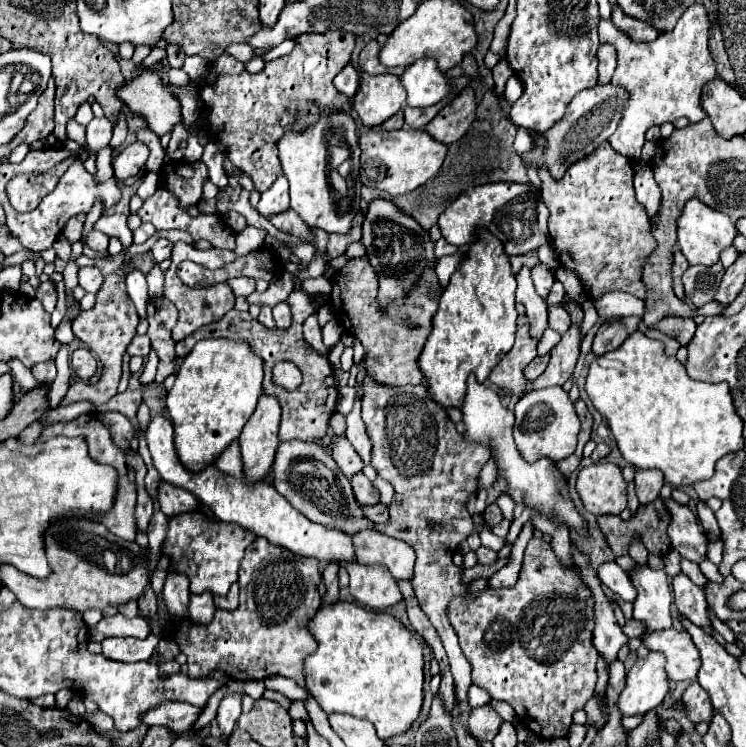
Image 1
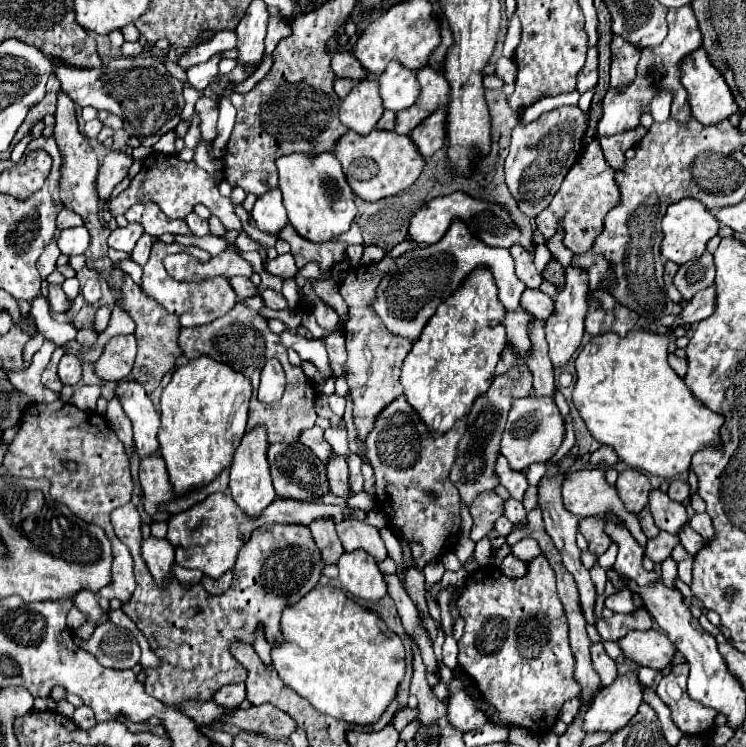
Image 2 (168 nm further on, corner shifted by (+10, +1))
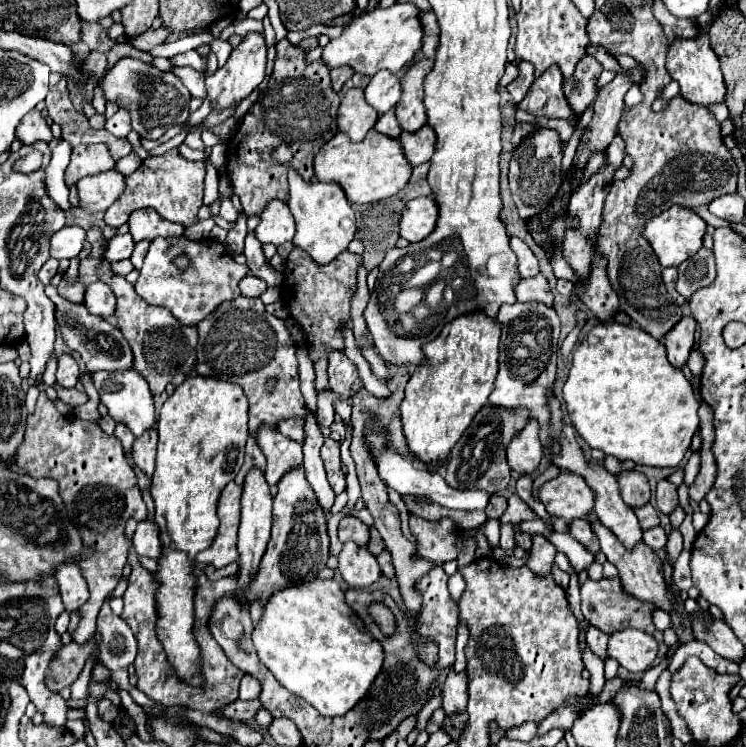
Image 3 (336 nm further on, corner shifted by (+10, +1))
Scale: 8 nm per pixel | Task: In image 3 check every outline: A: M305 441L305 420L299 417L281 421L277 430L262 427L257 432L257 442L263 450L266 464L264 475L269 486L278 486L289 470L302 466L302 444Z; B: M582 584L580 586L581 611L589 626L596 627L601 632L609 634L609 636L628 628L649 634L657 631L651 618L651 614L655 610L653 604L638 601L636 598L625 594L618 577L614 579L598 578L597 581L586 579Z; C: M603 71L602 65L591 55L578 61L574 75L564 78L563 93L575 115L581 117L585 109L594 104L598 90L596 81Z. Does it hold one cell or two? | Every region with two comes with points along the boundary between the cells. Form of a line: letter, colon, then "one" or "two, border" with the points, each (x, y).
A: two, border (277, 430), (289, 438), (301, 444)
B: one
C: one

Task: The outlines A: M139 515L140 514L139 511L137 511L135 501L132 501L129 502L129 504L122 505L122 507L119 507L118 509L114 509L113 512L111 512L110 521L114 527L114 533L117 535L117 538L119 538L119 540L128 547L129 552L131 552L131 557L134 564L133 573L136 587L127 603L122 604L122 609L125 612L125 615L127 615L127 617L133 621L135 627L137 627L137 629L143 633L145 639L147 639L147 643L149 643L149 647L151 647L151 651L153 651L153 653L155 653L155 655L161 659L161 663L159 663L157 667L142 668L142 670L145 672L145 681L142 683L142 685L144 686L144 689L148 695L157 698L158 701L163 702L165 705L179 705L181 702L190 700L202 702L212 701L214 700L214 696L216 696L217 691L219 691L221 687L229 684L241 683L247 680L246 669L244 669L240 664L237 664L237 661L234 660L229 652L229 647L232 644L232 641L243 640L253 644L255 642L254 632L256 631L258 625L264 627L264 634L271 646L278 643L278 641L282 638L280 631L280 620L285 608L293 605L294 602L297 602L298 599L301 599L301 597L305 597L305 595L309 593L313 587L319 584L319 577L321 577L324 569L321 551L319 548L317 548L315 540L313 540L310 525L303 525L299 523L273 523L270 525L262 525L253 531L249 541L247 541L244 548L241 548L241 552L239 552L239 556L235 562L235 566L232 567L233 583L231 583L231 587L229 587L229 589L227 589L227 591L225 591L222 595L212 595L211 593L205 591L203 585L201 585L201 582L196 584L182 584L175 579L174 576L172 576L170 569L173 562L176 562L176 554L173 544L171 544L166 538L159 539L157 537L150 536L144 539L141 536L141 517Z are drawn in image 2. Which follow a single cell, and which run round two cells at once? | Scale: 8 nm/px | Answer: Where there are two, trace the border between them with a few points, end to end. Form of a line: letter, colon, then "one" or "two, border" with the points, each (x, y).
A: two, border (143, 538), (140, 543), (140, 557), (150, 574), (158, 583), (172, 577)

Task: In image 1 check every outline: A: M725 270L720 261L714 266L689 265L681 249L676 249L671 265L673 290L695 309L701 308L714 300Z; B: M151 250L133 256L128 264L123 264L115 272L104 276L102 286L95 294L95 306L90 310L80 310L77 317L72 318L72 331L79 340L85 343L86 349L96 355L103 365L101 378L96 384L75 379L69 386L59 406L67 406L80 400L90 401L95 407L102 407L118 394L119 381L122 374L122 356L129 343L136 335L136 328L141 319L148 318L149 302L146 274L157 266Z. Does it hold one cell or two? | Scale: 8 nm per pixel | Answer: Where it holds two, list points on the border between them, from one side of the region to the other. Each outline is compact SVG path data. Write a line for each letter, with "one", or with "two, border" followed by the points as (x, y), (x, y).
A: two, border (690, 265), (682, 273), (681, 277), (685, 298)
B: two, border (145, 274), (139, 269), (133, 269), (125, 277), (125, 290), (134, 304), (140, 319)

